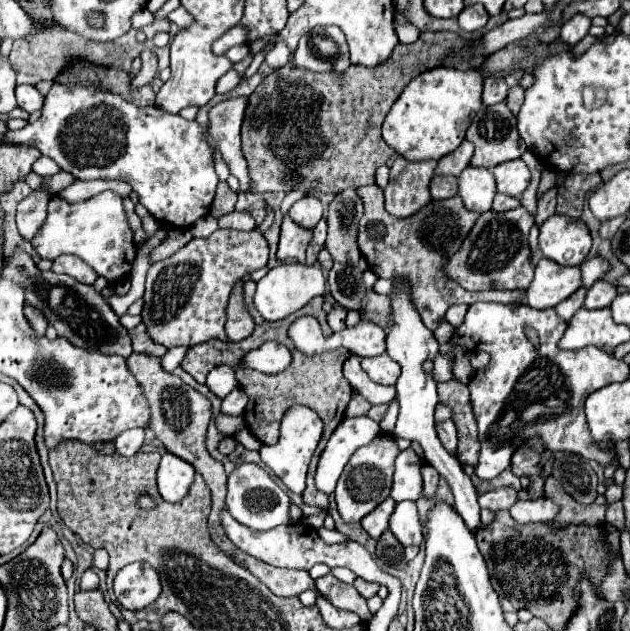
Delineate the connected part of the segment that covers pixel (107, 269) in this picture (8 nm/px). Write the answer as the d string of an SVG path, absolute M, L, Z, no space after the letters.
M103 191L81 203L67 203L61 197L53 197L49 201L47 221L33 237L31 245L41 259L53 259L59 253L75 253L111 285L129 277L137 253L121 197L113 191Z

